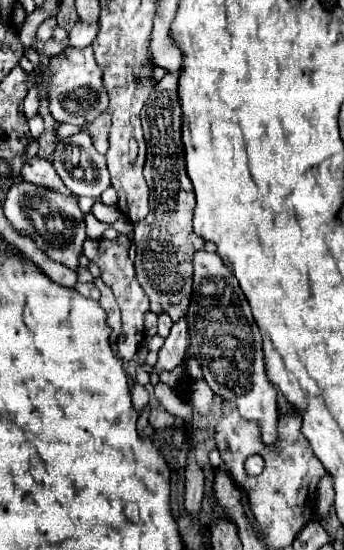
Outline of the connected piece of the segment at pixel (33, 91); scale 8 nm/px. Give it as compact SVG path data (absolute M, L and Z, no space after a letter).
M35 85L29 87L29 93L25 97L25 115L27 119L31 119L39 109L39 89Z

